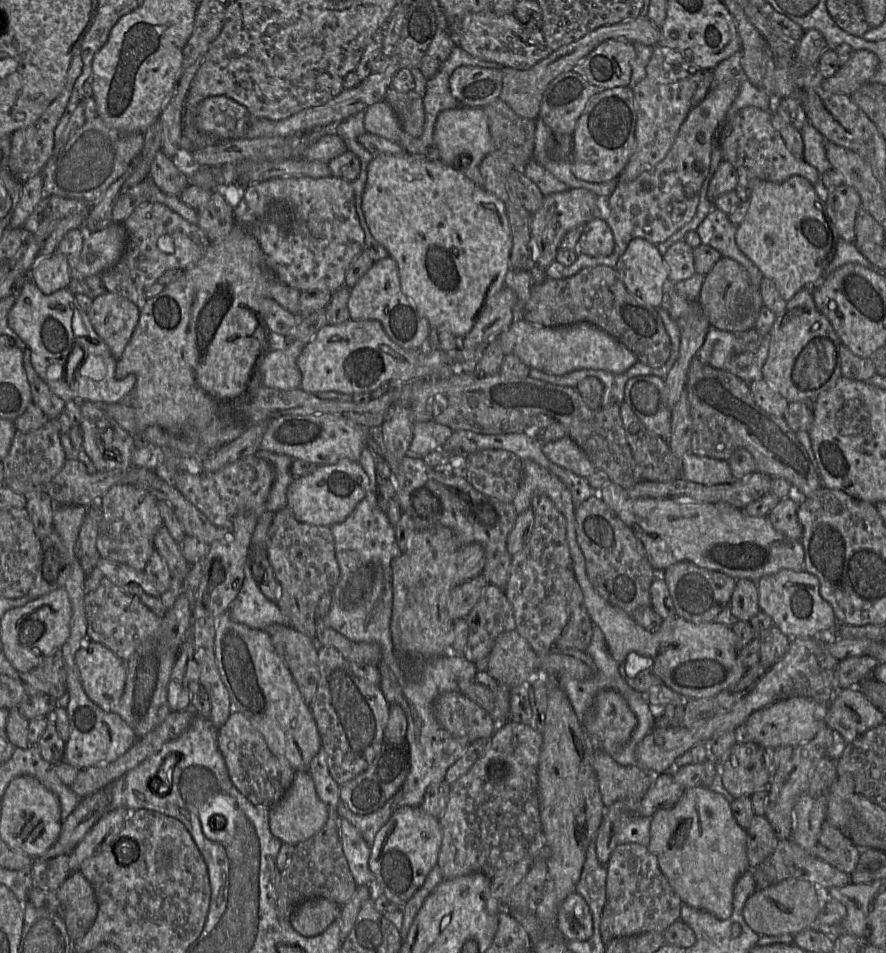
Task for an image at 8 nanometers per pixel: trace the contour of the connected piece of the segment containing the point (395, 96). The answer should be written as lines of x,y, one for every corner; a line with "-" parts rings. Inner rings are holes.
389,87
383,100
390,105
406,133
416,138
421,136
425,113
422,97
415,90
399,92

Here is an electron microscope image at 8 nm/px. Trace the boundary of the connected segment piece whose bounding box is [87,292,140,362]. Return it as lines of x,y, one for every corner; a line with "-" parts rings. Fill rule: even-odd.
107,292
93,298
88,317
118,362
139,321
140,307
130,300

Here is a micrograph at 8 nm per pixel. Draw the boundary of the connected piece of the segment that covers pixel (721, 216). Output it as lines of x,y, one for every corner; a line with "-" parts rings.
712,208
695,230
701,243
719,251
722,257
728,257
741,264
748,272
751,284
752,302
757,311
764,306
760,284
764,278
761,271
745,256
735,241
737,225
731,223
728,215
717,208

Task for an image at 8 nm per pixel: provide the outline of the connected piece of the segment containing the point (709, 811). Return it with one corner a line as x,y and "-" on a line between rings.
696,786
685,790
673,806
658,810
651,817
647,849
656,857
661,873
682,903
709,912
720,920
731,917
734,887
738,879
749,870
747,833
738,825
730,804
721,794

